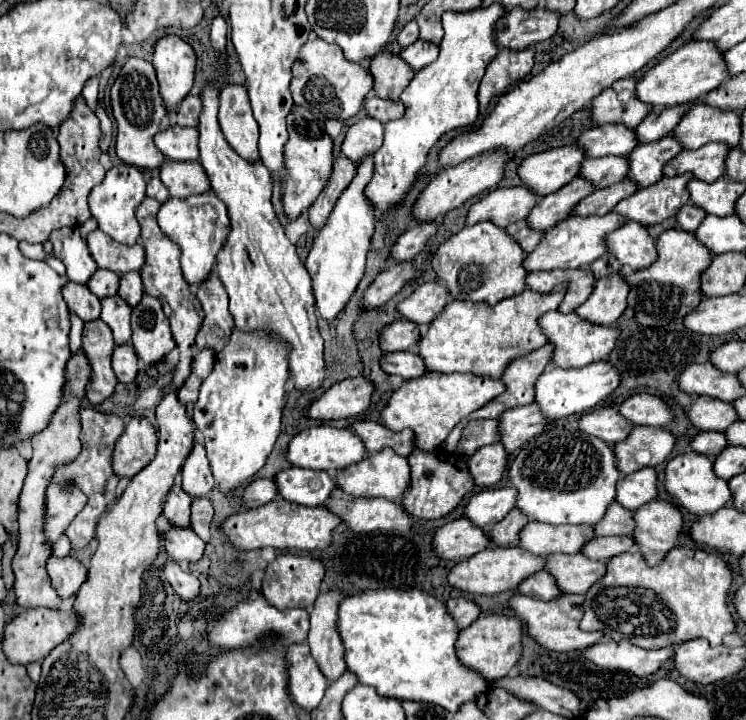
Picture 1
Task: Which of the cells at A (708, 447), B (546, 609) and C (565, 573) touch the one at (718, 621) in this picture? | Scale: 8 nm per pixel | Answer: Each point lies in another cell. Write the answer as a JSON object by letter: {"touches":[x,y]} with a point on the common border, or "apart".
{"A":"apart","B":{"touches":[582,617]},"C":{"touches":[596,579]}}

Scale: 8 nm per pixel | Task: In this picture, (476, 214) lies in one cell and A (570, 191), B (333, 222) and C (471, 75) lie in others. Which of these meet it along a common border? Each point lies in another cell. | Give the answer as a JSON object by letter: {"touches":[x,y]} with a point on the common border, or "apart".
{"A":{"touches":[531,208]},"B":"apart","C":"apart"}

